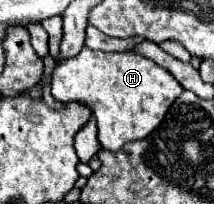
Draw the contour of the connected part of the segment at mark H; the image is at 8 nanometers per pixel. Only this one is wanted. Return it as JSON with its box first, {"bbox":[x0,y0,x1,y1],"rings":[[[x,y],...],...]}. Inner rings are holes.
{"bbox":[51,48,183,152],"rings":[[[83,48],[75,58],[63,60],[53,70],[51,94],[55,100],[85,104],[97,118],[101,148],[117,152],[123,144],[143,140],[165,118],[169,106],[183,92],[183,86],[155,62],[133,52],[99,52]]]}

